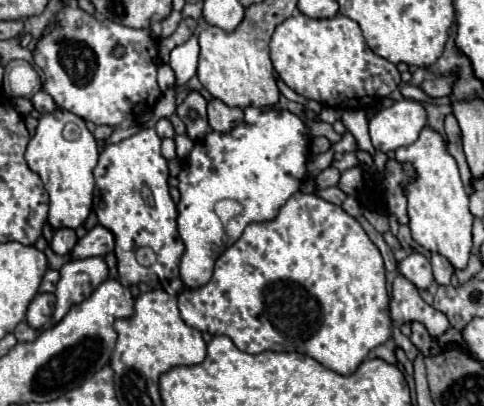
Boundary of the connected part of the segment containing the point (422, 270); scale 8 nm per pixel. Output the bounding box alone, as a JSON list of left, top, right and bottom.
[398,253,434,291]

